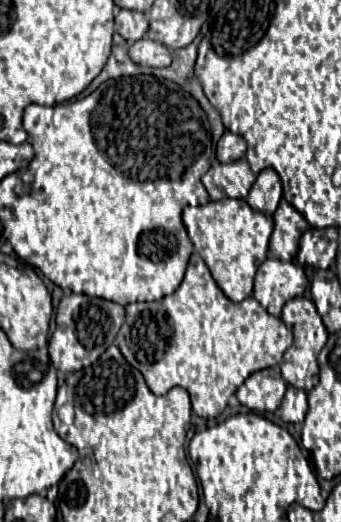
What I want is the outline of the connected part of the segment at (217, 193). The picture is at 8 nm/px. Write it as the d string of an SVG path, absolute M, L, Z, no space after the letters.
M246 160L213 165L202 176L202 184L208 190L210 200L246 198L254 180L256 174L250 170Z

